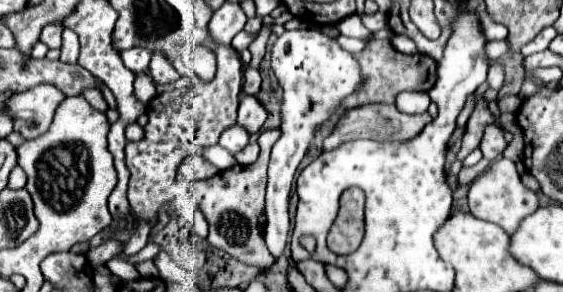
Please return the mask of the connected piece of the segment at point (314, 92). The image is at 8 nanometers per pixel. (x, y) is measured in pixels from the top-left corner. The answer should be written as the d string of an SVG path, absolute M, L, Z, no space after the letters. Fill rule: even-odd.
M316 28L288 30L272 46L272 70L284 88L282 98L282 138L274 144L268 164L268 188L266 188L266 228L264 240L274 258L282 256L288 244L290 218L288 218L288 196L294 180L294 172L302 162L314 132L326 122L340 100L354 92L362 80L360 66L350 52L342 50L334 38L328 38Z

